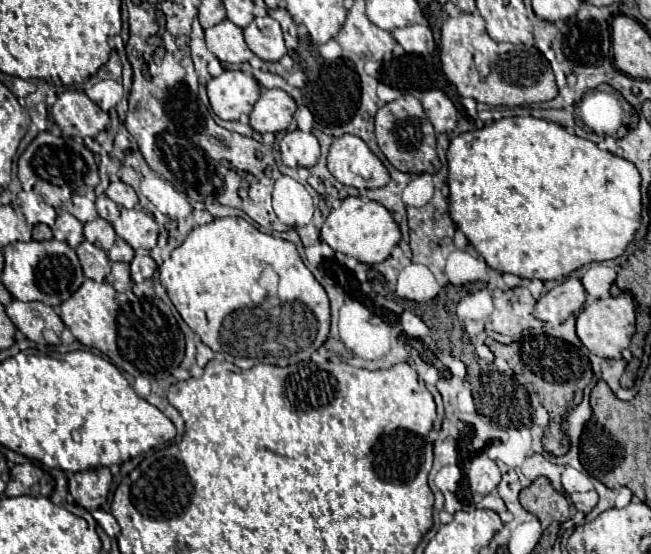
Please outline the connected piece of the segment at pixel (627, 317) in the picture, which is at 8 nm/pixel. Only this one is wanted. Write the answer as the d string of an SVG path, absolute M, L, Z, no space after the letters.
M629 293L585 303L583 309L577 313L577 337L591 353L599 357L621 359L621 351L629 347L633 333L635 333L635 307Z

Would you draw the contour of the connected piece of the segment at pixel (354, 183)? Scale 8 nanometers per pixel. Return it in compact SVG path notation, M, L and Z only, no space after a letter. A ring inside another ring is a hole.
M343 135L331 143L327 155L331 175L357 189L375 189L389 183L389 173L379 157L355 135Z

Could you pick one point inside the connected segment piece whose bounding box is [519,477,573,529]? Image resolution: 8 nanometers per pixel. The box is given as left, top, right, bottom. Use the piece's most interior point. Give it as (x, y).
(549, 506)

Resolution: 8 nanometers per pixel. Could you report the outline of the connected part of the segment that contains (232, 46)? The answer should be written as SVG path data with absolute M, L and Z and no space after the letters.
M229 19L205 29L205 43L207 43L207 49L221 63L237 65L253 57L253 53L249 51L243 39L243 31L237 25L233 25Z

